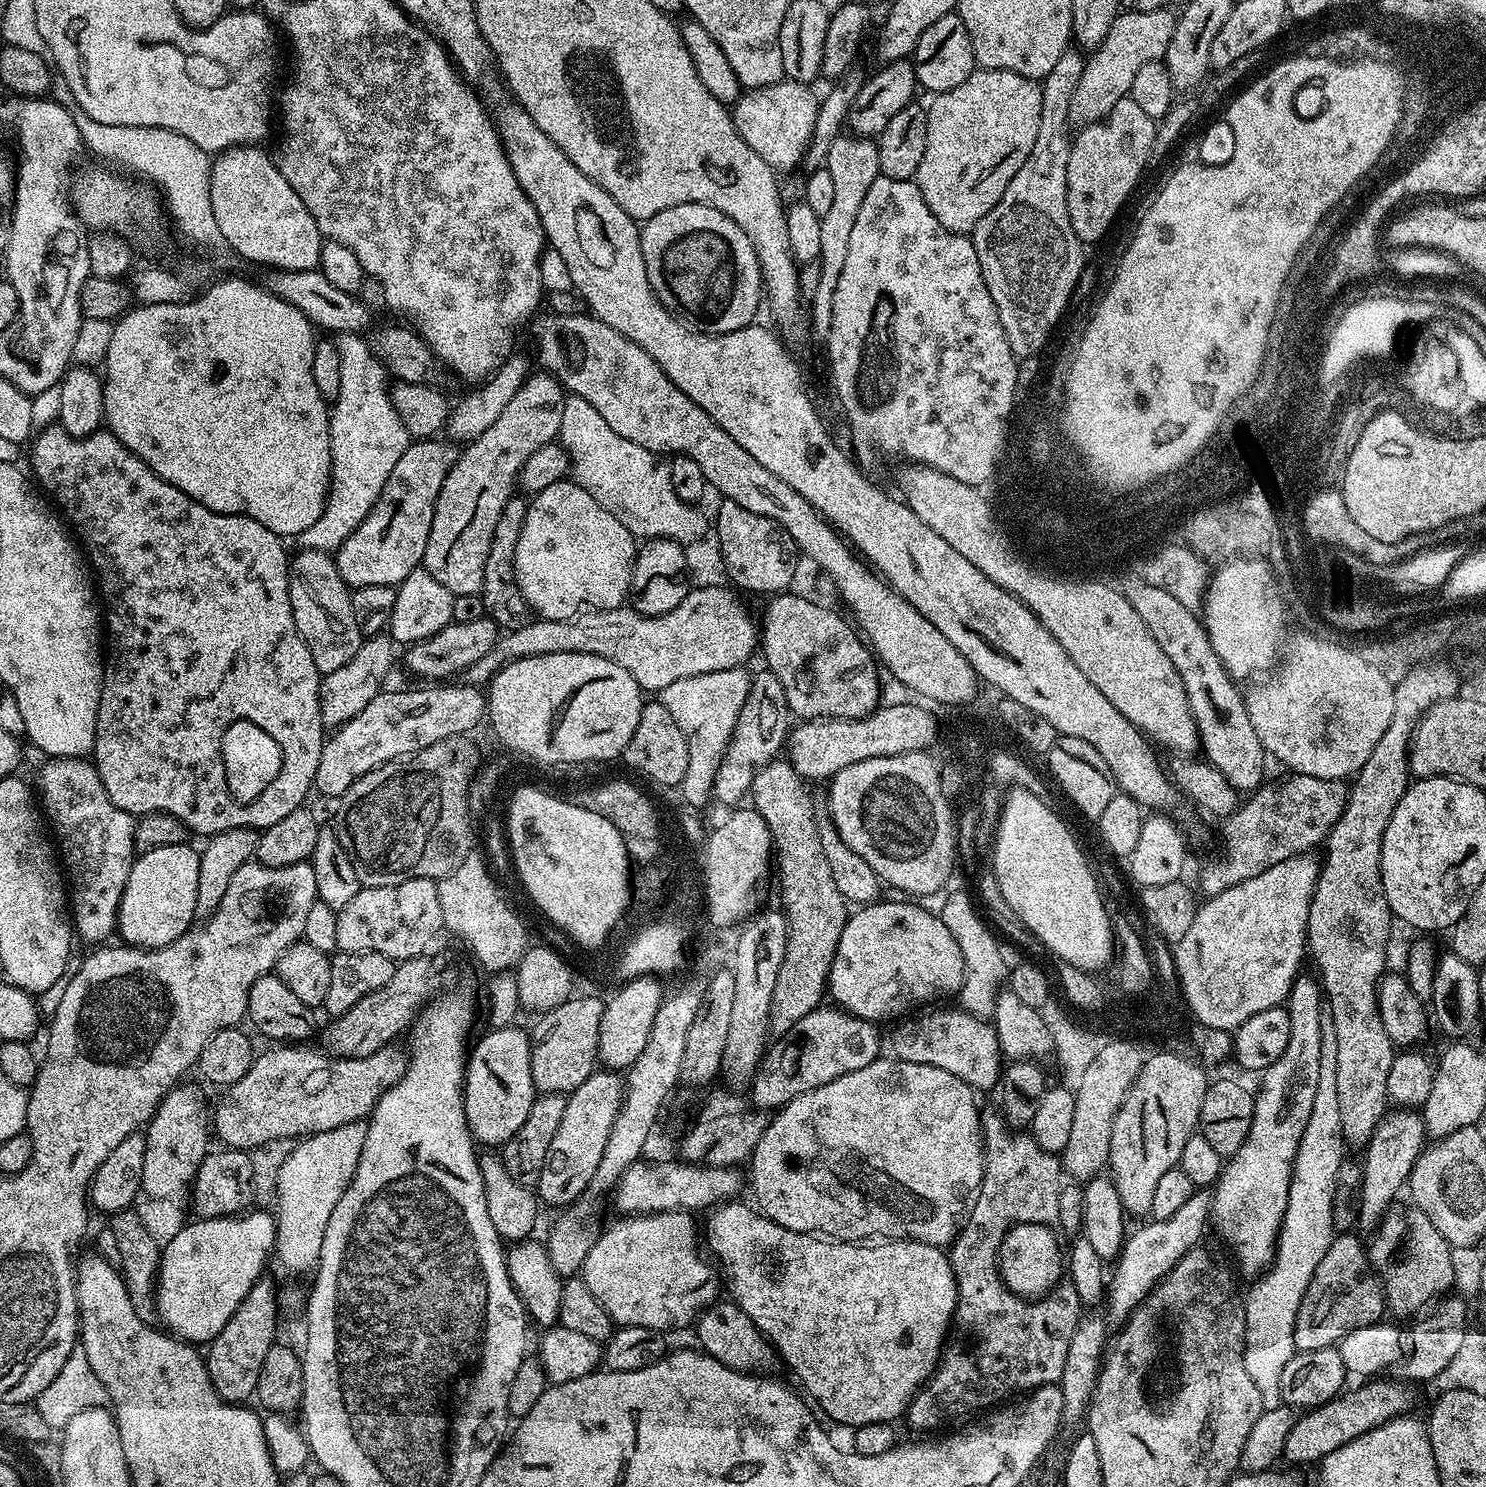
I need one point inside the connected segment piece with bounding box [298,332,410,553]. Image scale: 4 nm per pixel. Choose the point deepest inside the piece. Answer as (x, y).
(366, 436)

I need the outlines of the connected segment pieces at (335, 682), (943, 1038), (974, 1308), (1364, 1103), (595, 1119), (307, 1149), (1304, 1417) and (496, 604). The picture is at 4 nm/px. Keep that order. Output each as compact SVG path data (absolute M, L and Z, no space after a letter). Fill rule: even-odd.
M381 634L378 636L367 637L361 643L358 654L346 662L346 666L341 666L339 670L323 673L322 691L320 694L320 713L325 729L335 730L341 728L350 718L362 714L370 702L385 687L384 679L388 676L388 671L392 668L392 663L397 663L398 652L394 647L394 641L391 636Z
M933 1007L931 1010L924 1010L919 1014L912 1014L901 1019L895 1025L897 1028L892 1032L891 1055L902 1062L938 1066L938 1070L946 1070L950 1074L962 1078L962 1082L966 1082L973 1090L981 1090L980 1088L995 1089L1002 1079L1002 1063L1000 1064L1002 1053L996 1029L987 1019L975 1016L973 1012L967 1011L963 1007L955 1007Z
M985 1111L982 1116L982 1147L984 1149L984 1180L980 1184L980 1191L976 1193L971 1205L970 1211L966 1216L966 1223L956 1233L955 1240L950 1245L950 1259L952 1262L952 1273L956 1275L956 1309L952 1315L952 1326L950 1335L944 1345L944 1350L940 1358L940 1363L936 1366L936 1371L932 1373L932 1377L924 1383L924 1387L912 1397L908 1404L906 1413L906 1421L912 1428L924 1432L920 1434L932 1434L935 1428L943 1426L947 1420L956 1420L963 1412L976 1412L979 1408L983 1410L991 1409L993 1406L999 1405L1007 1396L1012 1396L1015 1392L1027 1394L1037 1388L1046 1386L1047 1384L1059 1385L1062 1378L1062 1366L1066 1366L1066 1350L1070 1350L1070 1340L1073 1338L1074 1330L1082 1319L1082 1305L1078 1298L1078 1290L1074 1290L1073 1280L1067 1276L1061 1277L1055 1287L1047 1293L1046 1298L1037 1299L1035 1302L1029 1302L1027 1299L1017 1296L1004 1284L1003 1278L1000 1276L1000 1270L997 1267L997 1256L1000 1250L1000 1244L1003 1242L1004 1236L1008 1229L1020 1223L1038 1223L1047 1226L1055 1226L1060 1220L1060 1176L1062 1177L1062 1164L1053 1153L1042 1150L1042 1146L1038 1146L1038 1142L1034 1142L1034 1138L1027 1131L1013 1130L1008 1121L1004 1119L999 1111ZM968 1322L974 1324L974 1338L970 1336L968 1342Z
M1429 669L1429 673L1424 672L1415 679L1415 682L1407 685L1406 696L1396 697L1394 714L1390 717L1390 726L1386 726L1382 738L1378 738L1374 750L1370 750L1370 758L1366 759L1366 764L1355 774L1348 789L1348 805L1342 810L1336 825L1328 831L1318 882L1308 907L1306 948L1310 953L1310 960L1312 958L1313 962L1320 967L1318 980L1322 985L1323 995L1326 997L1326 1006L1334 1018L1334 1038L1338 1042L1338 1058L1336 1059L1338 1114L1342 1117L1342 1134L1345 1145L1349 1149L1363 1150L1368 1147L1378 1122L1385 1116L1390 1104L1386 1090L1386 1078L1390 1078L1394 1045L1386 1034L1386 1026L1382 1026L1376 997L1376 985L1386 972L1384 947L1388 944L1388 931L1391 930L1392 924L1394 925L1394 917L1386 902L1380 873L1382 838L1386 834L1386 826L1402 794L1408 789L1410 783L1408 743L1412 737L1412 731L1422 718L1422 714L1430 710L1430 706L1457 695L1461 691L1460 686L1462 686L1462 679L1457 675Z
M597 1070L586 1078L586 1082L582 1082L582 1086L567 1093L566 1111L558 1125L558 1134L554 1134L550 1150L546 1150L546 1162L534 1186L537 1197L543 1203L545 1200L563 1209L575 1205L572 1203L587 1193L590 1178L594 1178L594 1170L598 1170L598 1162L602 1162L602 1150L606 1150L610 1126L614 1126L614 1118L618 1118L618 1110L624 1101L624 1086L625 1081L619 1071Z
M355 1120L346 1126L338 1126L334 1130L315 1132L313 1136L305 1136L291 1145L292 1153L280 1164L276 1172L276 1246L274 1256L281 1260L292 1272L304 1272L315 1269L320 1262L322 1238L326 1238L326 1222L330 1222L330 1214L334 1214L334 1206L338 1206L338 1198L348 1188L348 1183L358 1170L358 1158L362 1158L362 1142L366 1142L367 1123Z
M1384 1378L1369 1379L1361 1383L1364 1384L1361 1388L1349 1387L1330 1402L1297 1415L1290 1434L1286 1434L1283 1459L1288 1459L1292 1464L1315 1465L1323 1460L1326 1454L1334 1454L1334 1450L1355 1445L1359 1436L1360 1439L1367 1437L1368 1432L1379 1424L1393 1420L1395 1416L1411 1413L1412 1392L1408 1389L1411 1387L1404 1382L1395 1384L1392 1380L1380 1379Z
M513 495L494 526L494 536L490 542L490 554L486 554L486 570L482 574L482 586L479 593L484 603L484 611L495 622L497 629L511 630L528 623L530 609L522 590L516 581L514 570L514 550L518 544L518 534L522 532L522 522L526 522L529 501L523 495Z

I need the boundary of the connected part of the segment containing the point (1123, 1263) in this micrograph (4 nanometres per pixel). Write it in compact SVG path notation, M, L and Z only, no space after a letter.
M1208 1190L1193 1191L1192 1196L1170 1218L1149 1219L1148 1224L1127 1235L1120 1255L1114 1261L1110 1279L1106 1284L1106 1320L1109 1325L1123 1325L1128 1315L1144 1301L1148 1291L1178 1263L1189 1249L1197 1247L1204 1236L1204 1227L1210 1224L1212 1194Z

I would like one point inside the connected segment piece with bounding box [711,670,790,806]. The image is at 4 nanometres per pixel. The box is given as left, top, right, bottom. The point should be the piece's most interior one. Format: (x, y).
(761, 731)

